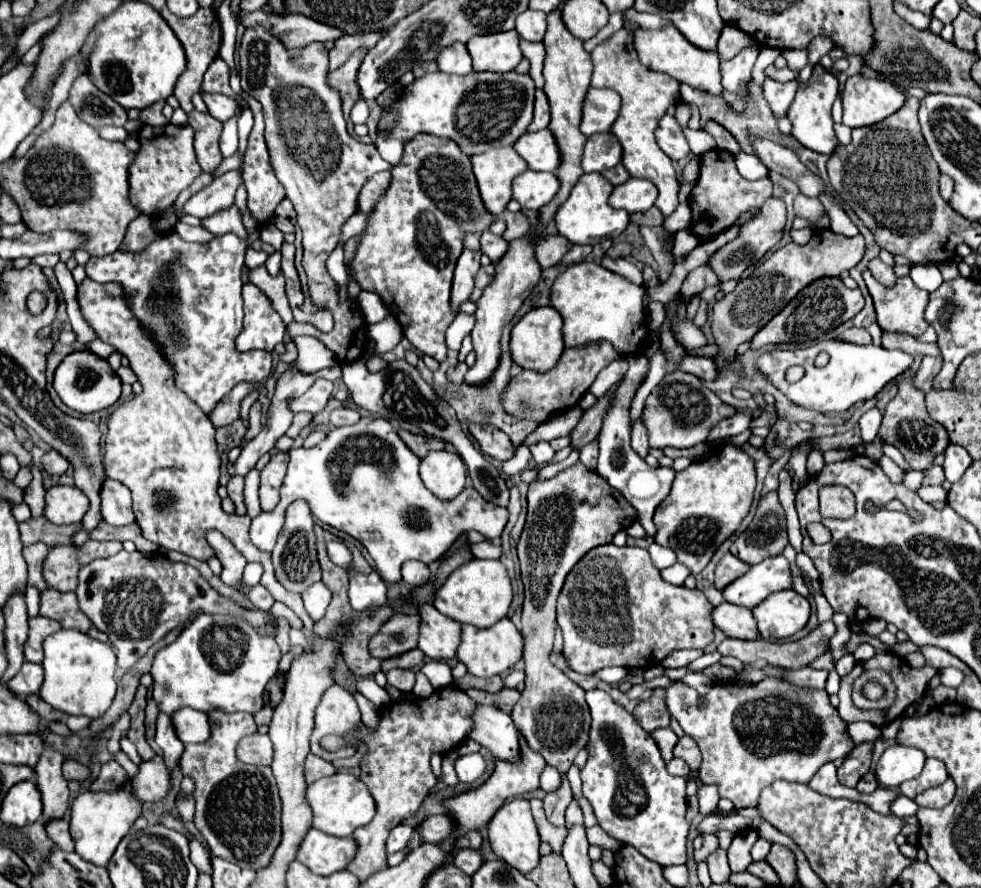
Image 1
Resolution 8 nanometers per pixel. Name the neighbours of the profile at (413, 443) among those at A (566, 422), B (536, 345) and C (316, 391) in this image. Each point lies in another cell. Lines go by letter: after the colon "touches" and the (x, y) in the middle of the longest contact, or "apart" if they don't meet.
A: apart
B: apart
C: apart

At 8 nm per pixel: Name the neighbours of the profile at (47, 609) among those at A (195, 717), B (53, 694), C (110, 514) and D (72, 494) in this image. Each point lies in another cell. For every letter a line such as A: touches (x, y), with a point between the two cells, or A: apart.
A: apart
B: touches (75, 629)
C: apart
D: apart

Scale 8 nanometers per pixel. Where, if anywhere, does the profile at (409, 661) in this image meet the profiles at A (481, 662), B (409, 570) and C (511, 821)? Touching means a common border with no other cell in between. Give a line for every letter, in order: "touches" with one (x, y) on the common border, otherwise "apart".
A: apart
B: apart
C: apart

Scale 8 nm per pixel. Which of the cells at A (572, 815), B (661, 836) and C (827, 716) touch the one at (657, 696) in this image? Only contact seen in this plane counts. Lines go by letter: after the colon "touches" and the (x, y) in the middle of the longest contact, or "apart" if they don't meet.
A: apart
B: touches (639, 724)
C: touches (666, 705)

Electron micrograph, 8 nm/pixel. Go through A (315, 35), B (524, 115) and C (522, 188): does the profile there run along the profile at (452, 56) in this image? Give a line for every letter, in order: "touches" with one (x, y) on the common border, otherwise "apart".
A: apart
B: touches (454, 73)
C: apart

